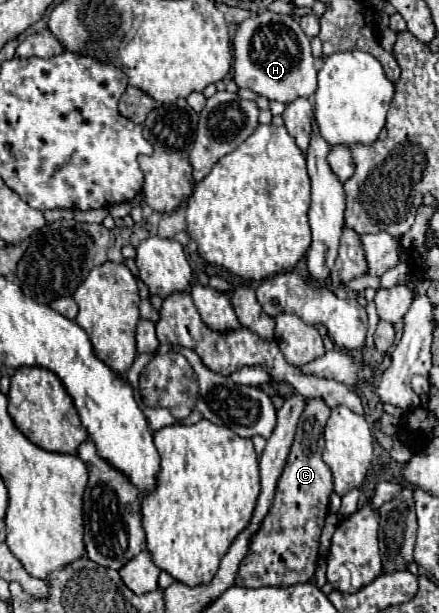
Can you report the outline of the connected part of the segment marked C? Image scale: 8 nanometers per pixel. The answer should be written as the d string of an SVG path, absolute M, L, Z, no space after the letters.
M310 399L306 403L284 471L276 485L274 503L266 513L266 517L262 519L260 529L250 539L248 553L242 559L236 573L236 585L290 587L296 583L308 583L314 577L318 563L320 533L328 515L330 495L334 493L332 471L322 461L322 449L324 449L322 431L328 415L330 407L322 399Z

